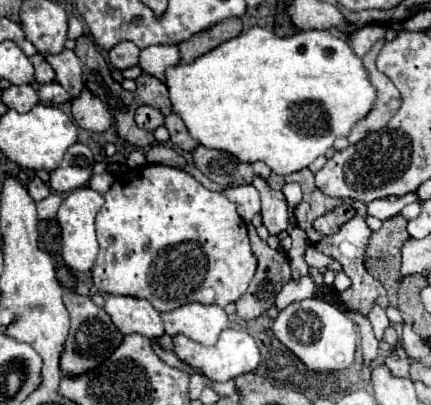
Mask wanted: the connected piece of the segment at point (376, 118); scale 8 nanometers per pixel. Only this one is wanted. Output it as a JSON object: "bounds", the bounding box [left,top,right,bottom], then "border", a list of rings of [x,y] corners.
{"bounds":[349,41,401,143],"border":[[[377,41],[371,51],[363,57],[363,65],[365,65],[365,71],[369,75],[369,81],[371,85],[377,89],[377,99],[371,107],[371,111],[367,113],[365,119],[357,121],[349,133],[349,143],[357,143],[361,139],[365,139],[367,133],[371,131],[377,131],[381,129],[383,125],[389,123],[389,119],[397,113],[399,105],[401,105],[401,95],[397,91],[397,87],[391,83],[389,77],[385,77],[381,71],[375,69],[375,57],[377,53],[381,51],[381,47],[385,45],[385,41]]]}

